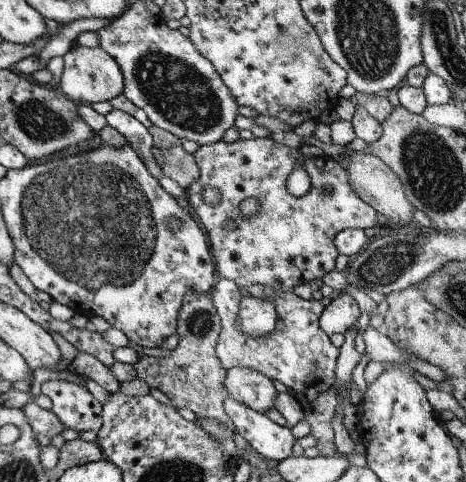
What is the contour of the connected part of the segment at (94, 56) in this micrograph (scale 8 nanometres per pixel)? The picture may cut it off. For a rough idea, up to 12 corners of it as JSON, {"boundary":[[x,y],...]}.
{"boundary":[[77,44],[57,88],[77,105],[124,94],[103,48]]}

